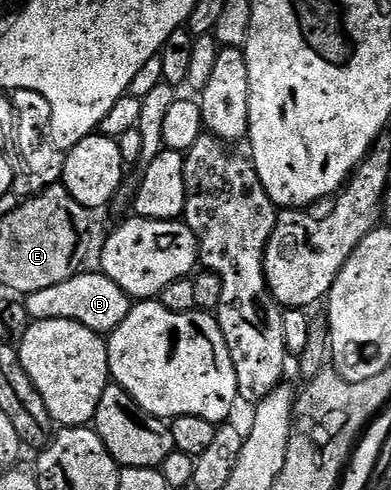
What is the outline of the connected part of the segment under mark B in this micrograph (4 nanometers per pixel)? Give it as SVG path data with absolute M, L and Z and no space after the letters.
M100 270L94 272L78 271L67 282L59 286L51 286L47 290L30 292L23 300L30 321L38 320L74 320L87 330L95 330L102 334L112 334L129 316L131 298L111 278L107 278Z

